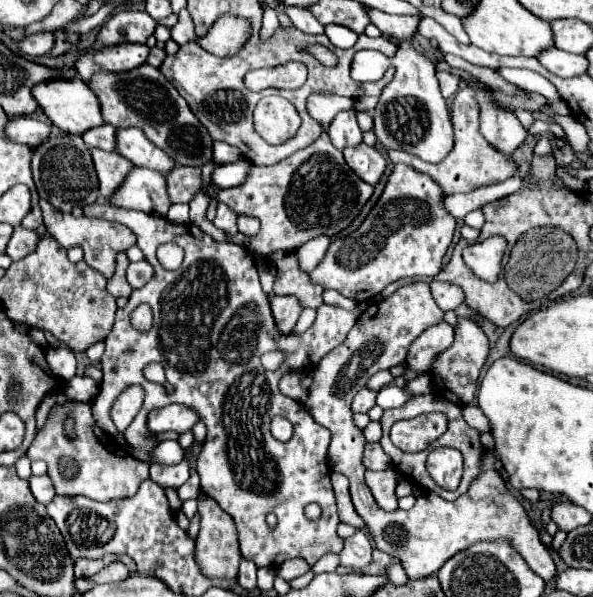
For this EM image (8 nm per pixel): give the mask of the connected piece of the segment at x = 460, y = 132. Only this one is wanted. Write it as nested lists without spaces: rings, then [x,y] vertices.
[[[462,88],[452,104],[452,124],[454,124],[454,148],[448,154],[446,160],[438,162],[438,164],[428,164],[424,160],[420,160],[418,156],[412,156],[408,152],[402,150],[386,150],[388,158],[392,160],[392,164],[404,162],[408,166],[414,166],[418,172],[430,174],[446,194],[456,194],[456,192],[472,192],[480,186],[490,186],[496,182],[504,182],[508,178],[514,176],[514,172],[518,170],[518,164],[512,160],[512,156],[502,154],[500,150],[496,152],[494,146],[490,146],[484,136],[480,134],[480,116],[478,116],[478,104],[474,102],[474,92],[470,88]]]

